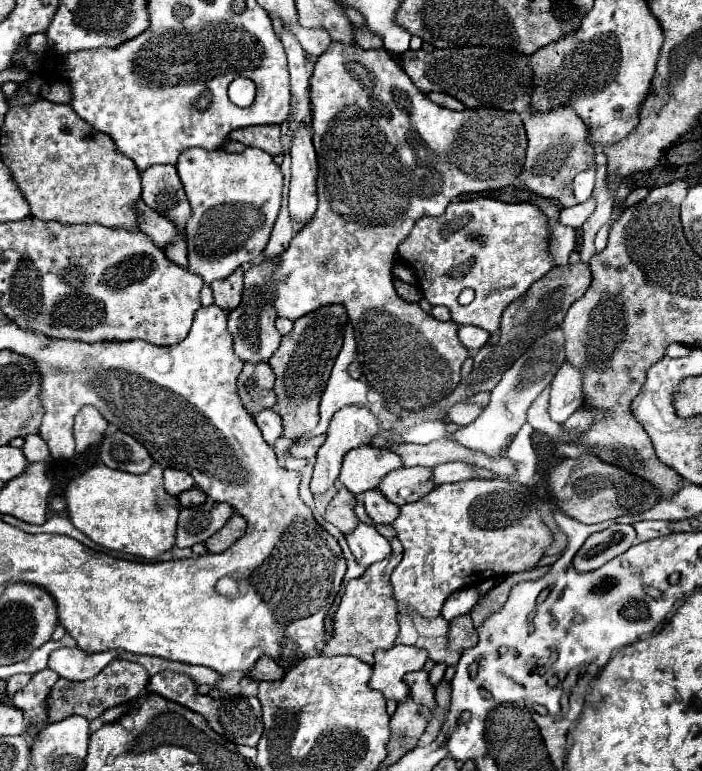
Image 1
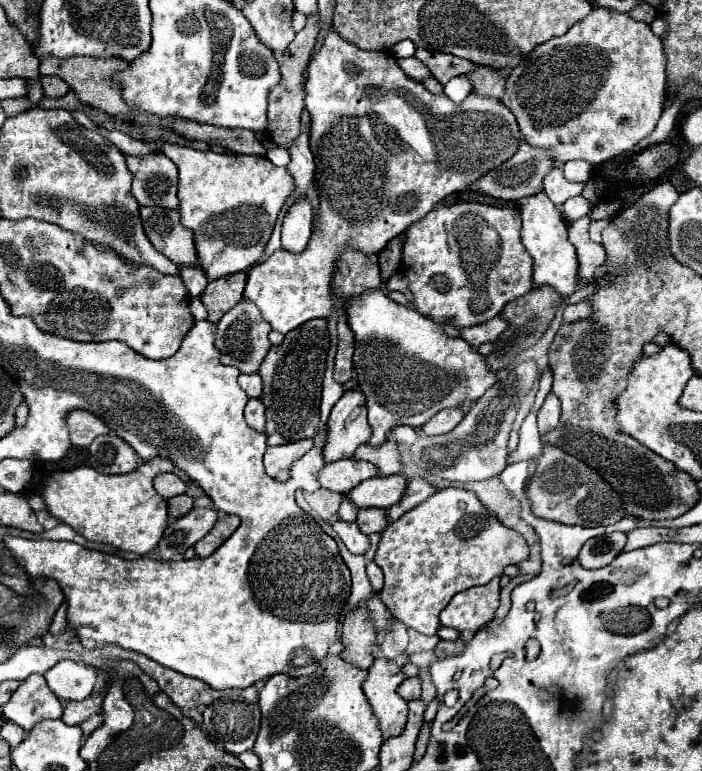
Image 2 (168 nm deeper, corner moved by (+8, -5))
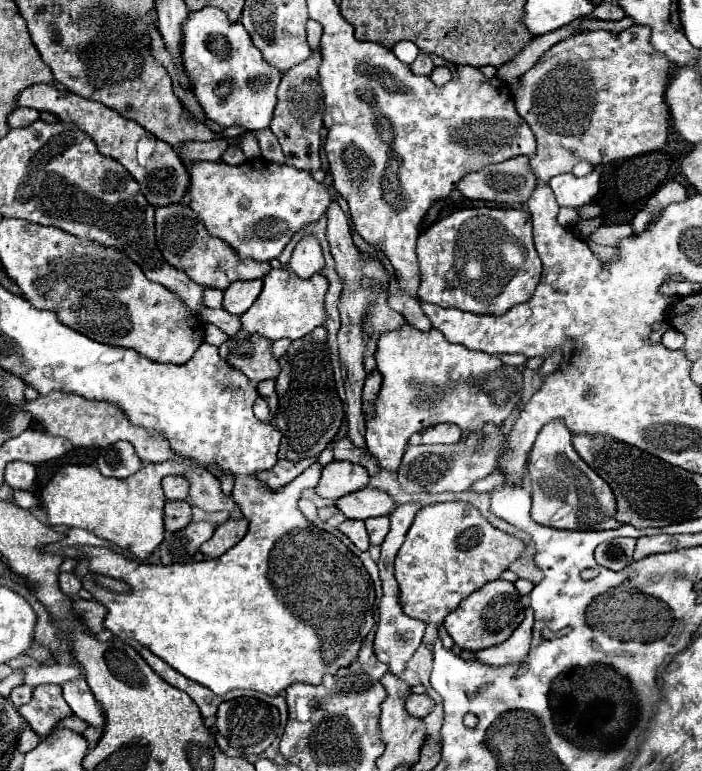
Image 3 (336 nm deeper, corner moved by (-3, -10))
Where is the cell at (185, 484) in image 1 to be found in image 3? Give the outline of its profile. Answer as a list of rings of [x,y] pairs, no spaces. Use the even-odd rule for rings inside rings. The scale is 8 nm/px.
[[[166,476],[162,480],[162,490],[168,500],[186,500],[190,484],[182,476]]]

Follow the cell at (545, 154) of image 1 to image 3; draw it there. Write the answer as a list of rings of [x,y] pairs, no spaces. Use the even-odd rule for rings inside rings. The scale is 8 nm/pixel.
[[[516,156],[512,160],[506,160],[504,164],[492,164],[490,168],[484,168],[480,172],[466,174],[462,184],[458,184],[458,190],[470,198],[470,200],[490,200],[490,202],[506,202],[512,206],[522,206],[538,186],[538,180],[534,178],[534,172],[530,168],[528,156]]]

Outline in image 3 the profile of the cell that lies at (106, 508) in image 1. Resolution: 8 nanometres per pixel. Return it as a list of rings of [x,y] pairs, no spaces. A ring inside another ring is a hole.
[[[180,460],[144,464],[126,480],[106,478],[94,466],[64,466],[42,492],[50,526],[76,526],[110,540],[138,558],[148,558],[164,540],[164,512],[160,512],[160,480],[168,474],[186,476],[188,466]]]

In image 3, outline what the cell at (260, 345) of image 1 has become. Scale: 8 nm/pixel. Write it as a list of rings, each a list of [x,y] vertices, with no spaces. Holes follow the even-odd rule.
[[[240,328],[228,344],[230,354],[226,356],[226,362],[242,370],[254,384],[280,374],[280,364],[272,354],[272,340]]]

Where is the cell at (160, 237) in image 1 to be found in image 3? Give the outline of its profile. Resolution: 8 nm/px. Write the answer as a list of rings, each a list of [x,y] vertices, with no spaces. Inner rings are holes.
[[[186,204],[156,208],[156,244],[168,264],[188,272],[188,276],[194,282],[208,288],[226,290],[226,286],[230,286],[230,282],[234,280],[254,280],[270,272],[270,264],[254,264],[254,260],[250,262],[238,260],[238,256],[230,252],[230,246],[226,242],[212,238],[206,232],[204,224],[192,210],[188,210]]]

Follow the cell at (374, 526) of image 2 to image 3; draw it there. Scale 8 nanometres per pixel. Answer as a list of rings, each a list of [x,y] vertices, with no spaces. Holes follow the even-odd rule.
[[[388,516],[368,518],[366,530],[368,530],[368,536],[370,536],[370,544],[382,544],[382,540],[386,538],[386,534],[390,530],[390,518]]]

